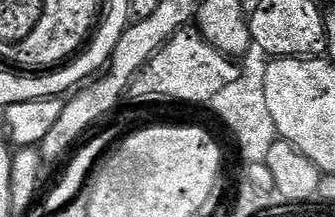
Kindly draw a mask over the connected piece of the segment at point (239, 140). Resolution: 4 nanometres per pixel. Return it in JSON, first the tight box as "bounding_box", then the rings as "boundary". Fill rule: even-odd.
{"bounding_box":[209,47,277,161],"boundary":[[[250,47],[241,58],[241,71],[237,82],[229,82],[225,90],[214,96],[209,105],[210,111],[215,111],[215,116],[231,131],[239,152],[244,156],[244,161],[266,161],[269,146],[273,146],[277,133],[273,126],[273,118],[269,118],[269,110],[265,106],[265,70],[269,57],[265,50]]]}

